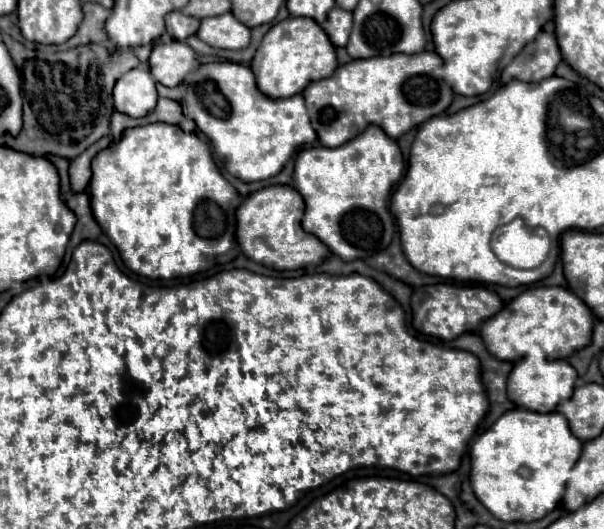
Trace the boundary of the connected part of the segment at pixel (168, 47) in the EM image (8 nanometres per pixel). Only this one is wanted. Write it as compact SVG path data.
M169 40L157 42L149 56L149 68L157 82L163 86L177 86L195 68L197 54L187 42Z

